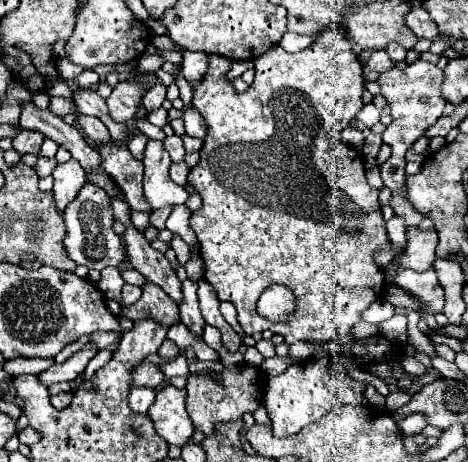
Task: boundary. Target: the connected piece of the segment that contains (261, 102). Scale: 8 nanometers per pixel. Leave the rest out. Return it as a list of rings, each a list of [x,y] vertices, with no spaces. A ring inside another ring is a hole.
[[[341,18],[327,26],[317,40],[301,52],[289,54],[281,46],[269,48],[261,58],[255,58],[255,80],[241,94],[235,90],[233,82],[227,80],[231,60],[219,54],[209,54],[207,74],[191,84],[193,106],[199,110],[207,128],[203,148],[199,150],[201,158],[187,176],[187,184],[191,184],[203,200],[201,210],[193,214],[193,230],[205,262],[205,280],[217,290],[219,300],[227,300],[237,308],[239,324],[247,336],[269,328],[271,332],[281,334],[287,344],[297,340],[321,344],[339,340],[345,346],[339,354],[339,362],[335,362],[327,350],[321,350],[305,364],[295,364],[281,376],[265,382],[263,406],[271,418],[273,434],[279,438],[301,432],[307,424],[321,420],[333,406],[367,404],[363,394],[367,384],[349,380],[343,368],[347,362],[383,362],[399,358],[401,352],[399,344],[393,344],[383,336],[361,340],[351,336],[351,328],[361,320],[361,312],[383,292],[385,274],[373,264],[373,252],[389,242],[381,206],[377,202],[379,192],[371,188],[365,178],[363,156],[341,140],[341,132],[355,120],[363,106],[361,94],[365,86],[363,66],[353,54],[353,44],[345,36],[347,28]],[[271,284],[283,284],[295,294],[297,310],[287,322],[271,322],[257,312],[259,294]]]

